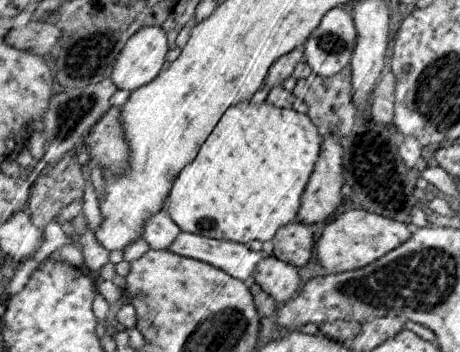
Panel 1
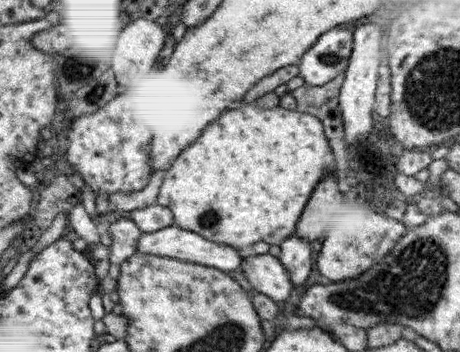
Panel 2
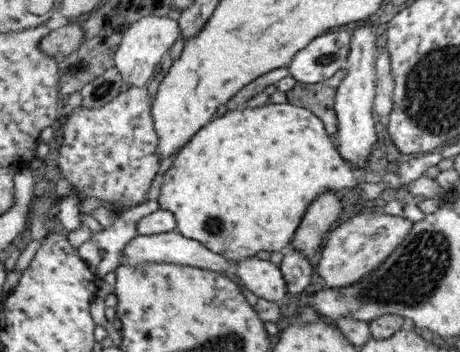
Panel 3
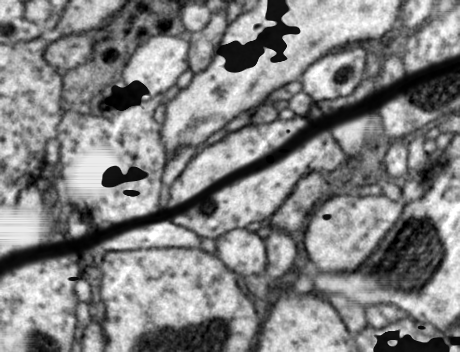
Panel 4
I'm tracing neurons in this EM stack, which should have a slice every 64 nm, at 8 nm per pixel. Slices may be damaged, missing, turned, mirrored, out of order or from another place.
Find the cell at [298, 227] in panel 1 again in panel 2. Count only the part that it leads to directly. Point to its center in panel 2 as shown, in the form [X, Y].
[297, 255]

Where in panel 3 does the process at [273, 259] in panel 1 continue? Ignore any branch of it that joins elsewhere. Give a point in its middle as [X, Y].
[265, 280]

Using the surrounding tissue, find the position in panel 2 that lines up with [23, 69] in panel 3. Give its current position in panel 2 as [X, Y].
[21, 67]

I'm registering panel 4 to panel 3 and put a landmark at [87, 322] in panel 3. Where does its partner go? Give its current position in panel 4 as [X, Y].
[74, 297]

